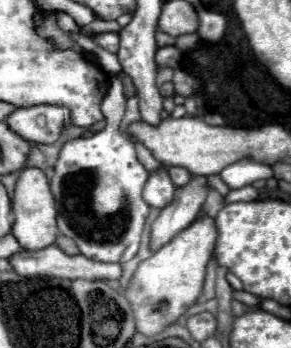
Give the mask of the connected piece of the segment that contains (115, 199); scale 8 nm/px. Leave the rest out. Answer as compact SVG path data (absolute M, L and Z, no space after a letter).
M112 78L102 102L106 126L90 138L76 138L62 146L50 188L58 202L58 230L72 238L80 252L98 262L128 262L136 256L150 206L142 200L146 168L140 164L134 144L120 132L126 98L122 80Z

